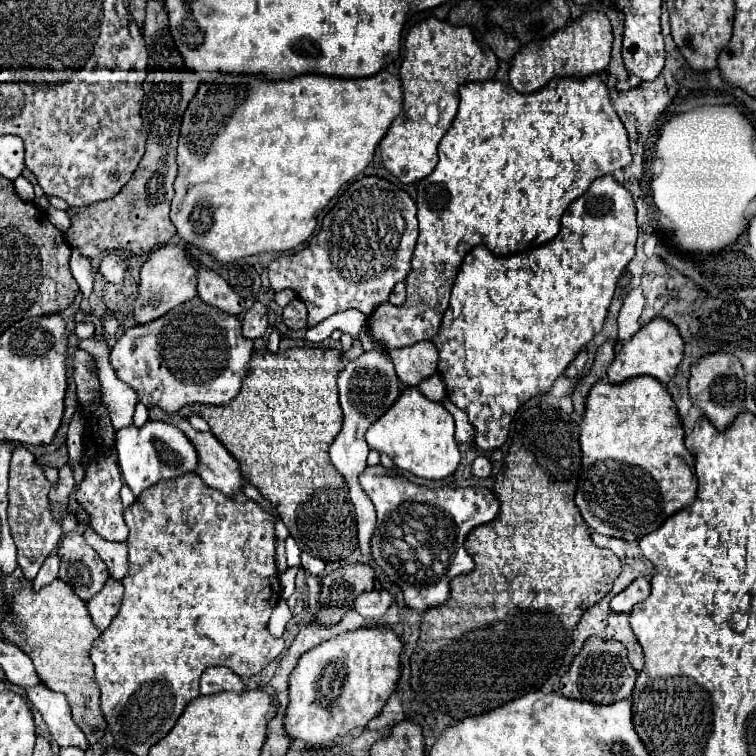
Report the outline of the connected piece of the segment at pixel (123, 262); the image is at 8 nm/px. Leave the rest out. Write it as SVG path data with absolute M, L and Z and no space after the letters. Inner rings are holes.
M118 254L104 256L100 262L100 272L112 284L122 282L124 274L128 272L128 256L118 256Z

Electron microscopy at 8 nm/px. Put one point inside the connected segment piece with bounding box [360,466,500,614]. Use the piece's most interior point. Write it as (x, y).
(419, 541)

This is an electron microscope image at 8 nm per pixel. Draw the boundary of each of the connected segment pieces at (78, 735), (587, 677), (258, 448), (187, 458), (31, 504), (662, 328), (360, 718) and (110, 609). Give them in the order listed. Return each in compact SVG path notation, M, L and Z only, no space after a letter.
M38 684L30 690L26 690L26 696L34 704L34 708L42 714L42 718L44 718L46 726L50 728L50 734L58 746L78 746L82 750L88 748L86 736L72 722L70 706L62 694L52 692L44 684Z
M590 636L570 666L570 698L594 704L614 704L618 700L630 698L636 676L638 674L630 666L622 642Z
M354 338L354 344L350 348L350 352L344 352L344 350L332 350L332 348L290 348L286 352L278 352L278 354L272 354L268 350L258 350L254 352L250 364L248 364L248 376L242 384L242 390L240 394L228 404L228 406L184 406L180 410L180 416L186 416L190 418L192 414L200 414L208 424L210 424L210 430L212 434L226 446L226 450L240 462L240 468L242 468L242 474L246 476L246 480L250 484L254 484L260 494L270 502L274 504L274 508L278 510L278 516L282 518L282 522L286 524L286 528L290 530L290 536L298 542L300 550L302 552L308 552L324 562L336 562L336 560L344 560L348 558L348 554L352 554L352 538L354 538L354 508L350 504L350 498L348 498L348 488L346 488L346 482L342 480L342 476L332 468L330 464L330 458L328 458L328 448L334 440L334 436L338 436L338 432L342 430L342 408L338 404L338 386L336 386L336 380L338 380L338 374L342 372L342 368L346 368L348 364L348 358L356 358L364 352L362 344L358 342L358 338Z
M148 420L142 428L128 426L116 432L116 452L118 452L118 464L122 470L122 478L134 492L134 496L140 496L146 488L158 484L160 480L172 480L184 474L190 474L198 466L198 452L194 444L172 424L166 422L154 422Z
M18 444L14 454L12 454L12 462L10 462L8 524L10 524L10 532L12 532L12 538L14 538L14 544L18 548L18 566L22 568L22 572L24 572L24 576L28 580L36 578L44 558L50 556L58 548L58 544L62 540L62 528L50 516L48 490L50 490L50 482L46 480L44 472L36 464L34 454L30 454L26 450L26 446Z
M652 320L646 326L642 326L630 340L620 344L616 358L612 360L612 364L608 368L608 382L624 384L626 380L630 380L634 376L646 375L653 376L667 384L676 374L676 368L682 360L682 352L684 352L684 344L682 344L682 338L680 338L678 330L674 328L674 324L670 324L668 320Z
M362 628L338 634L332 640L304 652L298 666L288 680L288 706L284 716L284 730L292 740L302 740L306 748L324 748L336 744L340 738L348 738L352 732L362 732L372 718L376 718L390 694L396 688L400 676L400 652L402 642L392 630Z
M108 578L104 588L88 602L90 616L92 616L98 630L106 630L110 626L112 618L118 614L122 592L124 592L122 582L114 580L114 578Z

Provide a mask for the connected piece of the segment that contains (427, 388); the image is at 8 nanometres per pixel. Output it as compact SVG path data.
M434 374L434 376L428 376L424 378L420 384L418 384L418 390L434 400L434 402L442 402L446 398L446 386L444 386L444 380L440 378L440 374Z

